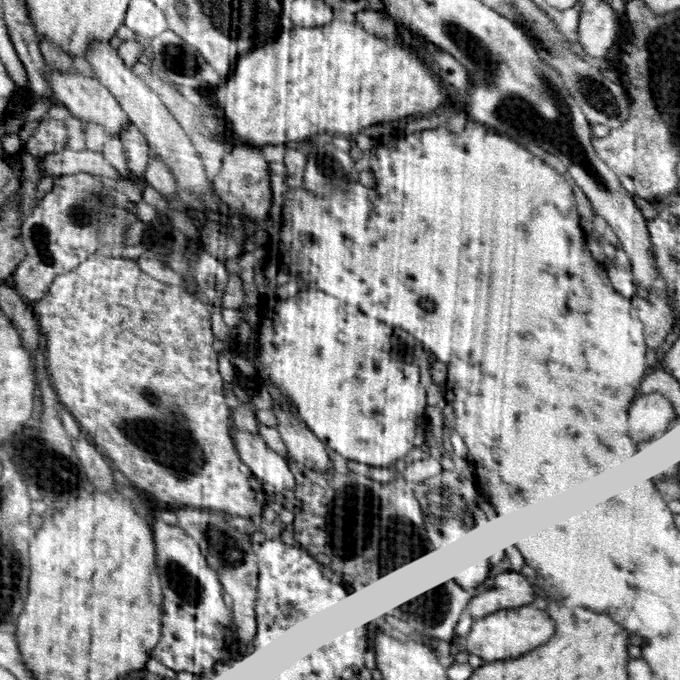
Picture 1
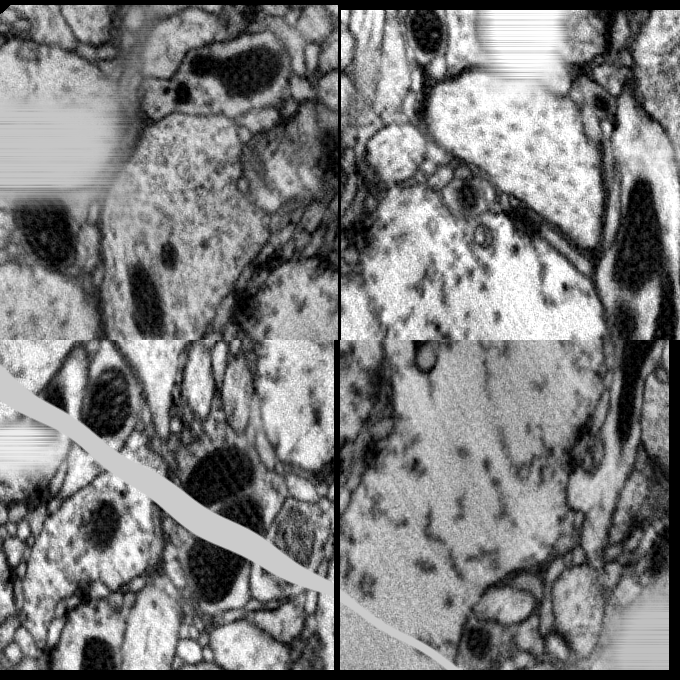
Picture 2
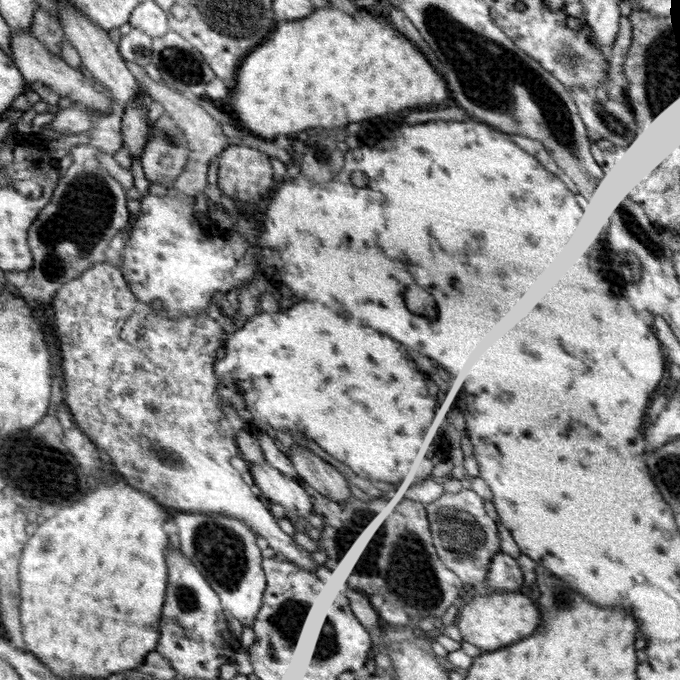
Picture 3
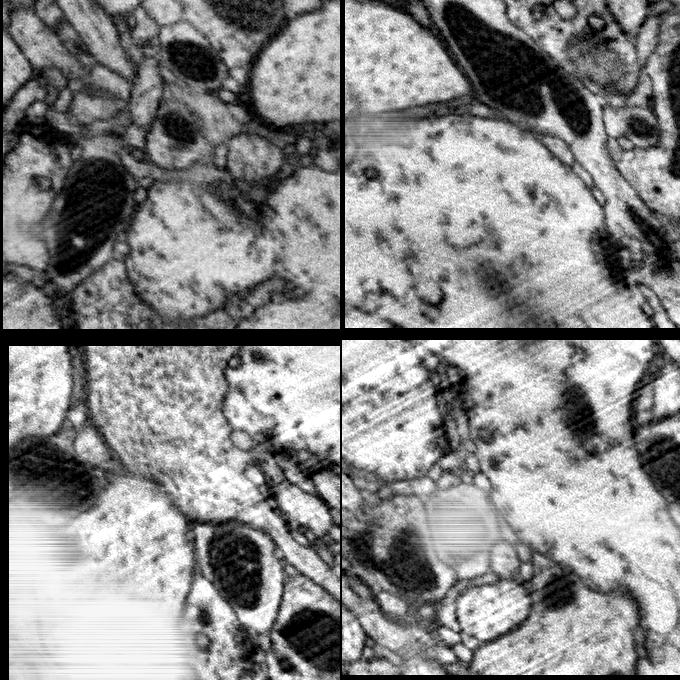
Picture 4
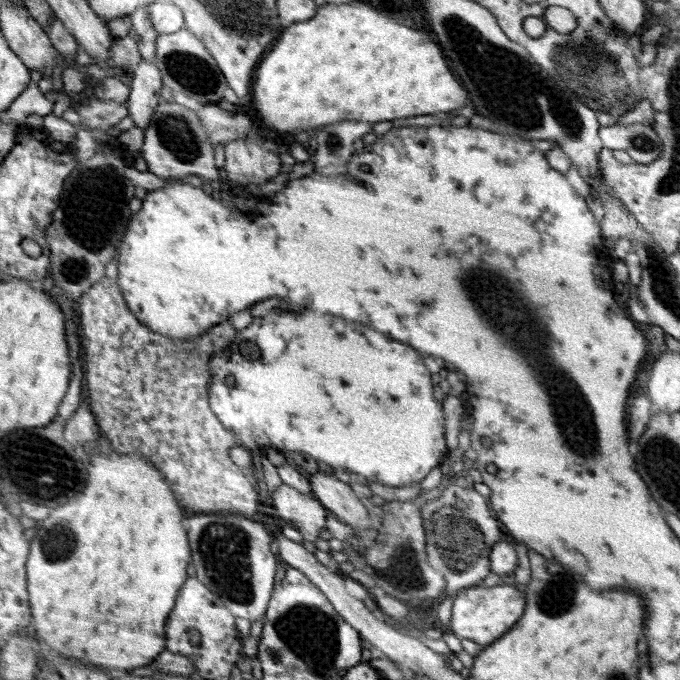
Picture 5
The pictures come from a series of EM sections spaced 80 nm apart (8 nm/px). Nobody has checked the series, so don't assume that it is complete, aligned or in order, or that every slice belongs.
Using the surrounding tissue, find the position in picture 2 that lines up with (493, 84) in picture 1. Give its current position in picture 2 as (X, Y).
(629, 276)

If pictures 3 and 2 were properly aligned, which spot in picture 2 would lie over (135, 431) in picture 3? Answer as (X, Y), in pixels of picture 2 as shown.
(141, 258)

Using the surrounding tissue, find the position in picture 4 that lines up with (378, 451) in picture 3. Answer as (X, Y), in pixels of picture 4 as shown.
(382, 447)

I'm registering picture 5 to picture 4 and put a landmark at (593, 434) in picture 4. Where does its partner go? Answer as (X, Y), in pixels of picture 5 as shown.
(591, 439)

